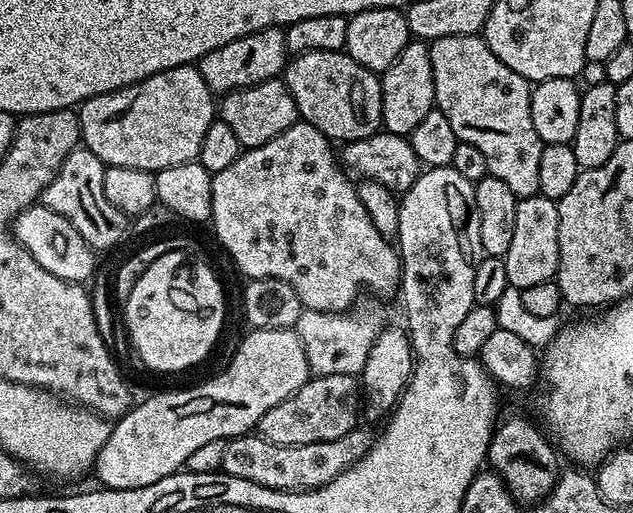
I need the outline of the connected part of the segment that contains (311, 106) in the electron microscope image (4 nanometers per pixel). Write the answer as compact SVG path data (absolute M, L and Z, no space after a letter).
M344 50L302 51L286 62L283 78L291 97L295 97L298 116L315 125L331 141L350 143L371 137L382 130L383 93L381 80L355 61Z

